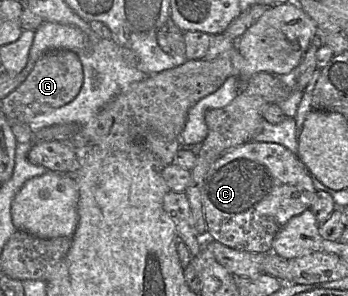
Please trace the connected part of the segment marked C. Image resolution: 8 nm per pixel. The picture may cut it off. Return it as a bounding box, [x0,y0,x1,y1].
[202,141,316,253]

